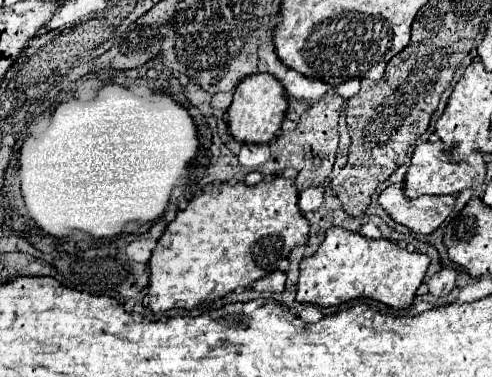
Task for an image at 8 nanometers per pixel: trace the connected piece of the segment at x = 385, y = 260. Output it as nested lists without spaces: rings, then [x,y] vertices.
[[[330,227],[318,251],[312,257],[300,261],[296,301],[318,307],[332,307],[350,299],[370,297],[390,307],[404,309],[412,305],[416,289],[424,281],[428,263],[428,255],[400,249],[388,239],[366,239],[342,227]]]

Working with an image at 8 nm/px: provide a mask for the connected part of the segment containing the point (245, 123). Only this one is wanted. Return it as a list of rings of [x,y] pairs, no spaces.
[[[270,73],[250,75],[248,79],[242,79],[234,91],[234,101],[228,107],[228,131],[242,143],[270,143],[282,129],[286,109],[288,99],[284,99],[284,87],[280,87],[278,79]]]

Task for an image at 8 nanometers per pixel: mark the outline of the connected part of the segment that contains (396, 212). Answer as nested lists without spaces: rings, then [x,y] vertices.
[[[394,183],[380,193],[378,203],[396,223],[406,225],[418,235],[430,235],[454,211],[456,197],[454,195],[440,195],[440,197],[424,195],[418,199],[408,199],[404,195],[402,183]]]

